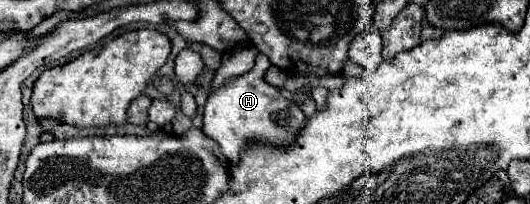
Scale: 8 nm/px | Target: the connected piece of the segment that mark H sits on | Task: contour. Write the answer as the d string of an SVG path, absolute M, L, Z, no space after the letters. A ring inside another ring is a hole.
M257 55L255 66L241 77L229 79L223 87L209 95L203 113L203 131L215 139L231 163L239 161L239 151L249 139L265 139L275 145L289 145L295 141L297 131L305 125L305 115L295 101L281 95L281 91L265 81L265 71L271 61Z

